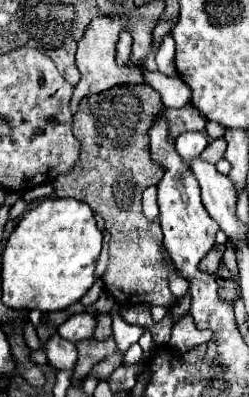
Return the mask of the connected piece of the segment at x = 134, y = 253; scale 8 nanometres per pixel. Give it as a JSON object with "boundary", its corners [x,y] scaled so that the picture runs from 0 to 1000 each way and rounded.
{"boundary":[[[594,214],[466,219],[426,234],[345,244],[297,290],[297,345],[321,355],[321,401],[273,436],[209,456],[233,496],[289,496],[353,511],[418,547],[442,582],[442,652],[410,693],[418,728],[498,768],[699,768],[707,748],[683,733],[675,673],[651,627],[643,557],[610,557],[570,537],[570,481],[627,466],[651,426],[602,401],[594,325],[651,280],[643,239]]]}

